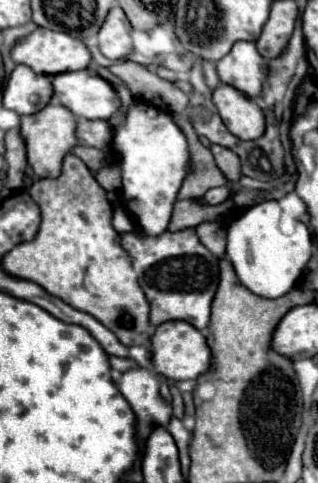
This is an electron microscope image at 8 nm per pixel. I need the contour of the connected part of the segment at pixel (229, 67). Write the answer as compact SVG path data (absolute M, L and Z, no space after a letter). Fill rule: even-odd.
M235 42L231 52L217 62L219 80L249 98L259 96L265 74L267 66L255 48L255 42Z

